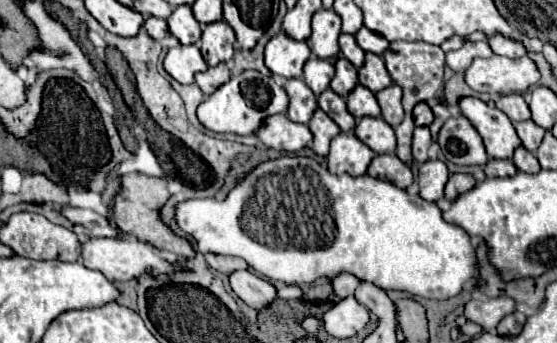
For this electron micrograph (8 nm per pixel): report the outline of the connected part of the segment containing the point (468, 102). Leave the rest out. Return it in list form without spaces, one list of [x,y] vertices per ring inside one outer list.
[[[473,96],[459,98],[459,110],[483,138],[489,158],[497,160],[513,158],[513,152],[521,146],[521,142],[519,136],[515,134],[511,120],[501,110],[487,106],[485,102]]]

